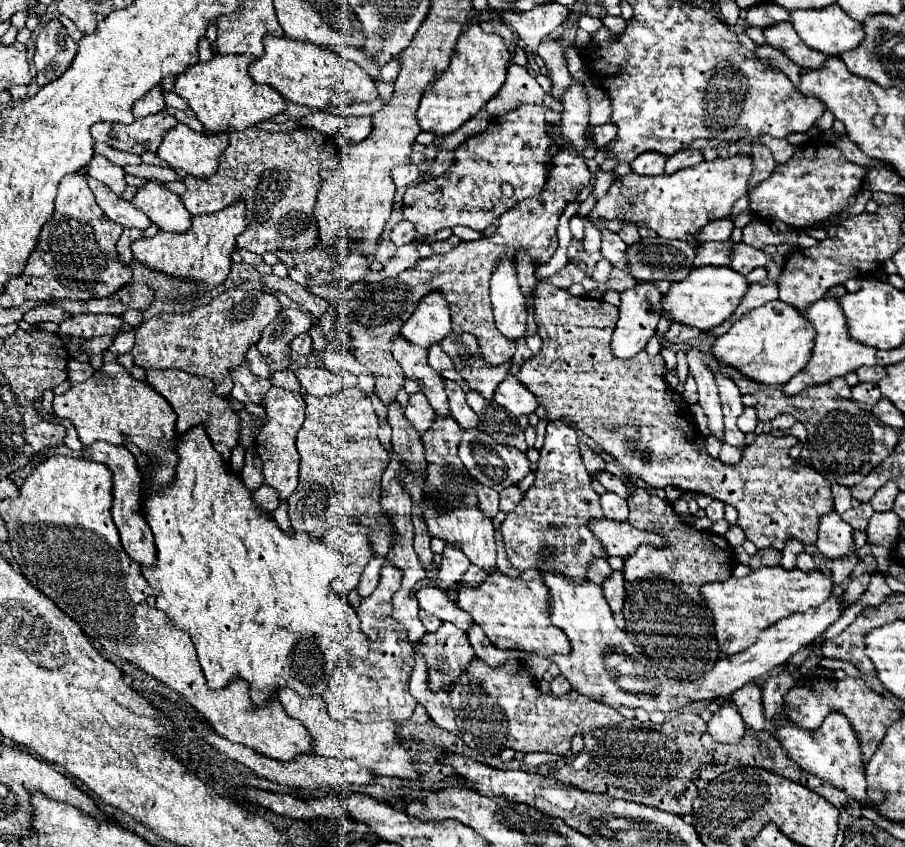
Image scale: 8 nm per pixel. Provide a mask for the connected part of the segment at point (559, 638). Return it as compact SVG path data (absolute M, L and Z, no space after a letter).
M491 574L481 586L457 588L457 604L469 612L473 620L483 628L487 638L499 650L525 650L549 658L553 654L571 652L571 644L561 629L553 626L547 616L547 588L541 580L525 582L521 578L509 578L503 574Z

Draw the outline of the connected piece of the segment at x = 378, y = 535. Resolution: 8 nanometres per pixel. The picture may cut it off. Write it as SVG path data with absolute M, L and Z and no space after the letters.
M343 388L323 398L303 394L305 422L297 434L301 454L299 486L289 496L289 520L295 532L321 538L327 530L345 524L363 524L371 532L375 556L387 556L393 546L391 522L381 514L381 474L387 468L387 452L377 440L377 416L371 400L357 388Z

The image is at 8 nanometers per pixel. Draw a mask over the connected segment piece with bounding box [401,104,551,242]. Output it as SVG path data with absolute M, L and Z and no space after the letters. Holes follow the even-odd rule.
M521 104L503 116L491 118L485 132L457 146L453 164L443 178L409 186L401 212L403 220L415 226L415 240L425 242L435 232L455 226L485 230L519 200L537 196L547 180L547 144L551 144L543 116L542 105ZM505 182L515 190L509 198L501 192L501 184Z

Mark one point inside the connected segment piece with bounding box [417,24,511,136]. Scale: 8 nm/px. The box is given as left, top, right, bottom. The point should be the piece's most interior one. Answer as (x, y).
(478, 67)

